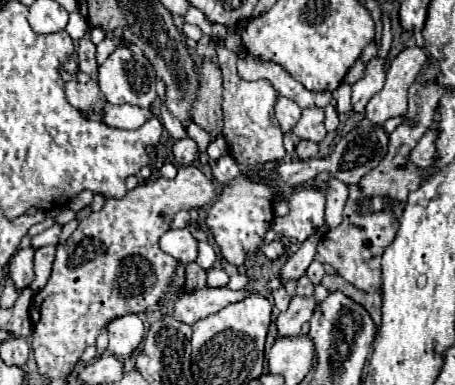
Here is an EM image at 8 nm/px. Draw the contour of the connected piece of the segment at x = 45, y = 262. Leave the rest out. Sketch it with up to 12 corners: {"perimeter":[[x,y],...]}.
{"perimeter":[[42,246],[34,252],[34,292],[50,278],[56,246]]}

